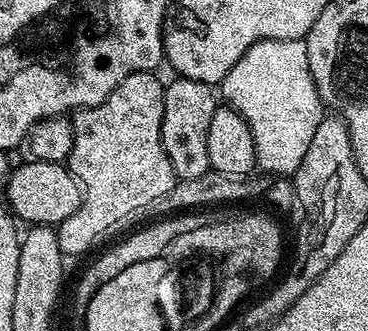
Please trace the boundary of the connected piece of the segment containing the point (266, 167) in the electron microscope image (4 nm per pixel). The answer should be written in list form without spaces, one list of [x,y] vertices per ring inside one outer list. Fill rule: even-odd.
[[[261,39],[250,49],[246,49],[234,69],[230,69],[230,73],[226,73],[226,77],[220,80],[218,91],[223,102],[237,111],[250,125],[257,168],[272,177],[295,176],[298,165],[302,165],[302,157],[306,157],[306,149],[314,137],[314,129],[318,129],[326,114],[326,108],[314,85],[314,77],[310,73],[310,57],[304,39]]]

